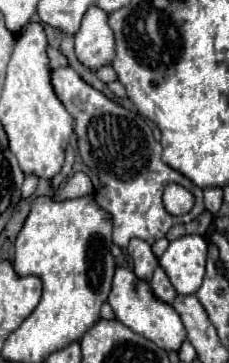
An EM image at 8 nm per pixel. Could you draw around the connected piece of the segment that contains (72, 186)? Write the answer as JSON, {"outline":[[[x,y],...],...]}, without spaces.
{"outline":[[[76,173],[72,179],[68,179],[66,187],[62,187],[60,191],[54,193],[54,201],[68,201],[68,199],[78,199],[78,197],[88,197],[90,193],[94,193],[90,177],[84,175],[84,173]]]}

